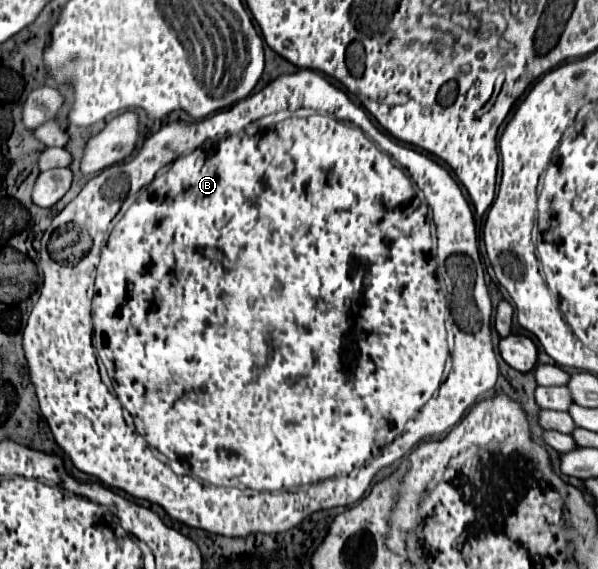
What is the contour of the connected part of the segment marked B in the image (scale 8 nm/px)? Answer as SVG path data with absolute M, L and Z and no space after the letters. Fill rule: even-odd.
M299 70L295 74L283 74L279 78L275 78L273 82L269 82L261 92L257 94L251 94L234 104L233 108L229 110L223 110L211 118L205 118L201 122L193 122L193 124L167 124L163 126L157 134L153 134L151 138L145 140L143 148L137 152L137 156L133 156L131 160L127 162L121 162L121 164L115 164L111 168L105 168L99 176L95 176L93 180L89 180L85 184L85 188L79 192L79 198L75 198L73 202L69 202L65 206L65 212L71 212L71 210L83 210L87 212L87 216L79 214L73 222L77 224L77 228L85 228L85 232L89 232L89 248L41 248L41 260L39 260L39 268L41 268L41 274L43 274L43 286L41 286L41 296L37 300L37 304L33 306L31 314L29 314L29 320L27 320L27 326L25 326L25 334L23 334L23 348L25 348L25 356L27 356L27 362L29 362L29 372L31 372L31 382L35 384L35 390L37 390L37 398L39 398L39 404L41 404L41 412L43 416L47 418L49 422L49 428L57 440L57 444L65 450L65 454L73 460L73 464L81 470L81 472L87 472L91 476L97 476L105 486L109 488L119 488L119 490L125 490L127 494L135 496L135 498L143 498L143 500L149 500L153 504L159 504L173 520L181 522L181 524L187 524L191 528L201 528L201 530L207 530L211 534L219 534L219 536L231 536L231 538L247 538L249 534L277 534L277 532L285 532L285 530L291 530L295 528L301 520L305 520L309 514L313 512L319 512L319 510L329 510L329 508L337 508L337 506L351 506L355 504L357 500L363 498L365 490L369 488L373 476L385 468L385 466L391 466L395 460L403 458L407 452L411 452L421 440L429 438L429 436L439 436L447 430L451 430L465 414L467 408L471 408L477 398L483 394L483 392L489 392L495 382L497 382L497 376L499 376L499 364L497 364L497 358L495 358L495 352L493 352L493 340L491 340L491 312L493 312L493 304L491 304L491 298L489 298L489 290L487 290L487 284L485 284L485 278L483 278L483 264L481 264L481 258L479 258L479 248L477 248L477 232L475 232L475 220L473 220L473 212L469 208L469 204L465 202L465 196L461 192L461 188L457 186L457 182L449 176L449 172L445 168L441 168L435 160L431 160L429 156L409 148L409 146L403 146L401 142L389 138L387 134L383 134L381 130L377 130L371 120L367 118L367 114L363 112L363 108L355 106L345 92L341 92L339 88L331 86L327 82L325 75L314 70ZM171 164L169 172L163 174L163 176L155 176L163 166ZM413 182L421 188L421 194L423 198L419 198L419 194L415 192L413 188ZM131 194L139 194L137 202L129 208L129 212L125 212L125 216L117 222L117 224L111 224L113 218L119 214L121 206L123 206L123 200ZM427 208L433 212L433 222L437 226L437 238L439 238L439 246L437 246L437 256L431 254L431 230L429 230L429 224L427 224ZM99 260L99 266L97 266L97 278L95 278L95 296L93 296L93 326L91 326L91 300L87 296L87 290L93 282L93 276L95 276L95 264ZM439 264L445 264L445 272L449 276L449 282L451 282L451 290L449 290L449 296L453 296L453 292L465 292L465 296L457 296L457 300L451 300L449 298L449 304L445 300L445 292L441 288L441 282L439 282L439 276L437 276L437 270L433 270L433 266L439 266ZM97 358L103 362L103 366L107 368L107 374L111 378L111 384L113 384L113 390L117 394L117 400L109 390L107 386L101 382L101 376L99 376L99 368L97 368ZM447 358L452 360L451 372L449 376L444 378L444 368ZM437 391L435 396L435 402L427 402L429 396L433 396L433 392ZM125 410L129 410L129 414L133 416L133 422L135 424L129 424L125 420ZM399 426L403 430L401 436L397 436L393 440L393 428L399 430Z

